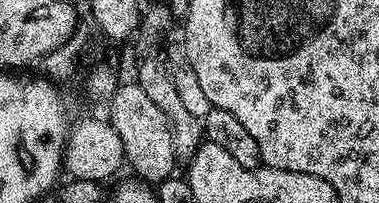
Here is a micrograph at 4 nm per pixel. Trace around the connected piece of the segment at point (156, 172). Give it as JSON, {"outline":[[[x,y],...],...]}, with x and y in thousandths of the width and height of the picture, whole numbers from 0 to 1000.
{"outline":[[[359,414],[322,419],[306,448],[309,502],[290,498],[282,596],[314,650],[314,690],[325,690],[325,749],[338,833],[351,833],[364,882],[383,906],[412,906],[459,852],[456,635],[446,621],[441,571],[412,512],[388,493],[388,453]]]}

